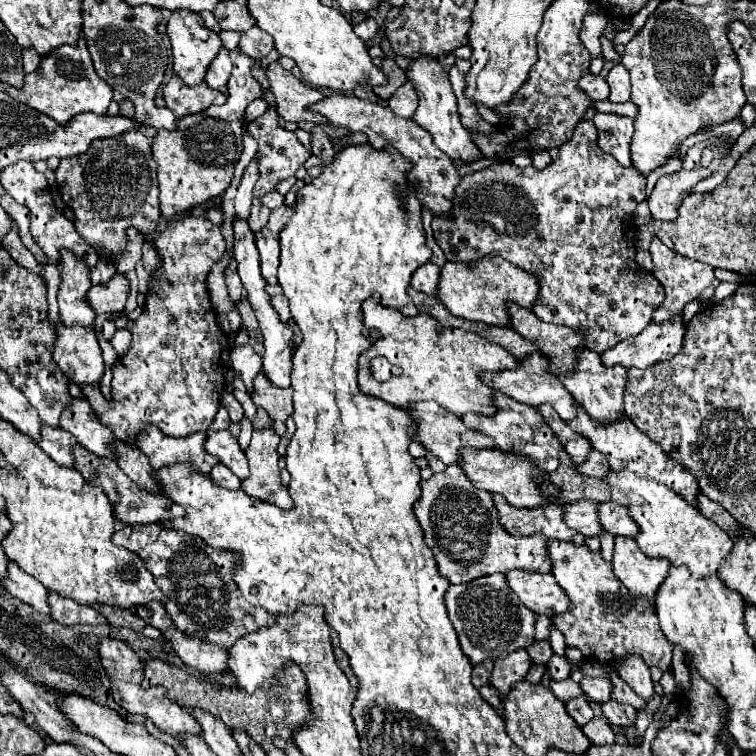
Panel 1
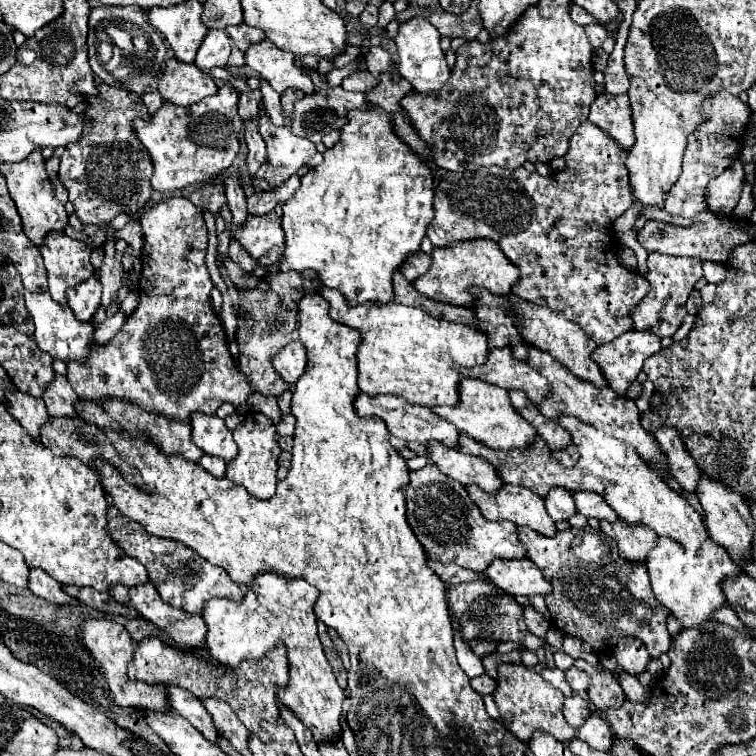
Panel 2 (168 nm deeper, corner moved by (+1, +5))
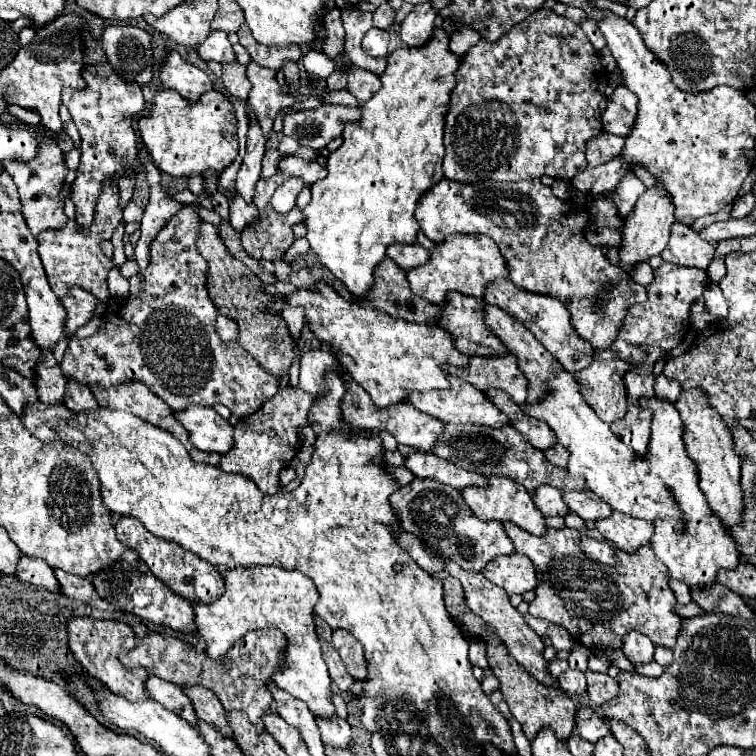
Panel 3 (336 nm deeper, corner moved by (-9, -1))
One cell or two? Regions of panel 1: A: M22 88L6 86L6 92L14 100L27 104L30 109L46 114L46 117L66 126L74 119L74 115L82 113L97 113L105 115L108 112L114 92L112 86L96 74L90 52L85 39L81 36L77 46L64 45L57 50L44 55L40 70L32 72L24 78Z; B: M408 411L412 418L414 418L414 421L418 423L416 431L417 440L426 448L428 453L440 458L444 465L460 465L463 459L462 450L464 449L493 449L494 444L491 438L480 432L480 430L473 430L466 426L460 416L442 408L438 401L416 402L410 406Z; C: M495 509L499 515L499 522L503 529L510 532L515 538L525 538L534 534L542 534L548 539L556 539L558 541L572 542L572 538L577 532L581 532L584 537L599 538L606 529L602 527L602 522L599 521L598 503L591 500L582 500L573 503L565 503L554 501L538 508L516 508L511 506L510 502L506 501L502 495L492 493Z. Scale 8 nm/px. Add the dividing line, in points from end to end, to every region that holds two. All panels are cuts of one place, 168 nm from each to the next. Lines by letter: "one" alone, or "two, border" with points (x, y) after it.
A: one
B: one
C: two, border (563, 505), (564, 521), (576, 532)

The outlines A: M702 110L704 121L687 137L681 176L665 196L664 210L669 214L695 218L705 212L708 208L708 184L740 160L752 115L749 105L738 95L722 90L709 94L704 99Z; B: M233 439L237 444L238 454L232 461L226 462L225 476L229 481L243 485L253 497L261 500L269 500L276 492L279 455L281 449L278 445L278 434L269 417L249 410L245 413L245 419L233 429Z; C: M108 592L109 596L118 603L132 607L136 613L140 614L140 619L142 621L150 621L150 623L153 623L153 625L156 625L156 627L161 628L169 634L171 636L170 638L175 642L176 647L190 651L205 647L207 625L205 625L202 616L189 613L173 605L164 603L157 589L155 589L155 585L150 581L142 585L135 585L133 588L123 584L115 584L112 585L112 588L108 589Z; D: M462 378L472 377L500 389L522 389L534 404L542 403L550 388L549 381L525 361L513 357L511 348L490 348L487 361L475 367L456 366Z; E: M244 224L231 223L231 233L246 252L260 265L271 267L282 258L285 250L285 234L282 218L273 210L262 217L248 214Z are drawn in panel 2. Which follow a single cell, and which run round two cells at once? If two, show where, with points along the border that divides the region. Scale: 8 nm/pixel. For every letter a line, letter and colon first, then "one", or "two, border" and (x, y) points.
A: one
B: one
C: one
D: one
E: one

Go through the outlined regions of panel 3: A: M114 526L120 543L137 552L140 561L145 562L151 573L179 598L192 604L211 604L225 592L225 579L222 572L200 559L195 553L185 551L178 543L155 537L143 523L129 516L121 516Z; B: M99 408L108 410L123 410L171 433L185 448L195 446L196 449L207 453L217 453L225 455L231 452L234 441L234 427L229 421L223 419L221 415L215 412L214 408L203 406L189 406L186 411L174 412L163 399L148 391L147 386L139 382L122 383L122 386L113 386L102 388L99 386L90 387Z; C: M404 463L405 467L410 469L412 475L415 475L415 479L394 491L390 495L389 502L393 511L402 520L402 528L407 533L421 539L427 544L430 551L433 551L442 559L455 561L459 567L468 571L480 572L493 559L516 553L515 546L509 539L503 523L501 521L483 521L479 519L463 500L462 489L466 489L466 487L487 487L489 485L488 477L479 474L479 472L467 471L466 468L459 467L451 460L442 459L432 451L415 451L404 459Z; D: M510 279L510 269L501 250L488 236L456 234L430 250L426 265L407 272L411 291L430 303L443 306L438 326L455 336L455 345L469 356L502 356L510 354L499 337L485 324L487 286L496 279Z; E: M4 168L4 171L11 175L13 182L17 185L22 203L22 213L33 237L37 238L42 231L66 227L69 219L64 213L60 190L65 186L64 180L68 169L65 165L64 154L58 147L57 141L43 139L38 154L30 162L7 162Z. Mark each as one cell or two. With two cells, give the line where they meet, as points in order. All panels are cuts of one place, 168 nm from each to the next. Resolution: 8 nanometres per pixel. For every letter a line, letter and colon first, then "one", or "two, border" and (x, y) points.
A: one
B: two, border (174, 412), (174, 417), (186, 430), (192, 445)
C: two, border (415, 478), (433, 478), (460, 490)
D: two, border (483, 298), (477, 298), (455, 290), (448, 295), (448, 300), (443, 306)
E: one

